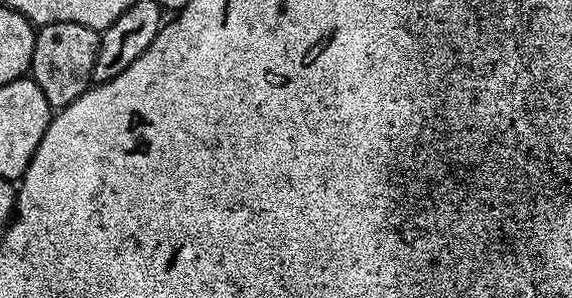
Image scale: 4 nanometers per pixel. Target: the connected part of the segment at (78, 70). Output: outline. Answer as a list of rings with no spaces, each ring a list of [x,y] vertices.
[[[48,23],[41,26],[34,35],[34,50],[29,76],[44,91],[51,110],[57,111],[68,107],[94,81],[94,68],[98,54],[100,33],[80,23]]]

